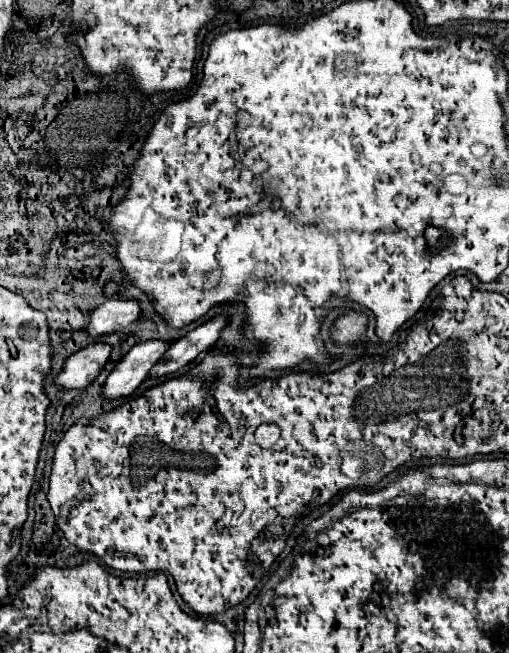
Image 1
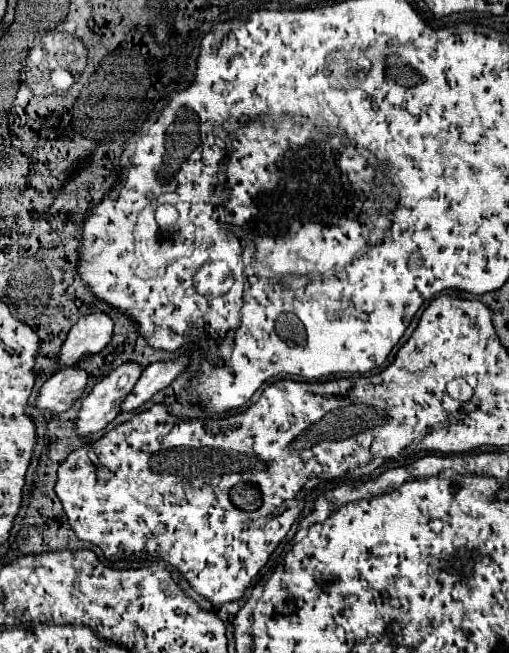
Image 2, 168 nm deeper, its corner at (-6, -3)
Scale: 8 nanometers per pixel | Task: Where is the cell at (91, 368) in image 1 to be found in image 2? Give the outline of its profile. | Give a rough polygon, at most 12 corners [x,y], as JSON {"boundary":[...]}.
{"boundary":[[59,369],[39,391],[35,407],[59,415],[83,393],[87,373]]}

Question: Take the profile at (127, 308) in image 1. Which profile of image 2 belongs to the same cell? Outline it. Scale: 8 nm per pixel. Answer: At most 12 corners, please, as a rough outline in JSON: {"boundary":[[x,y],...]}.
{"boundary":[[105,313],[75,323],[57,357],[73,367],[99,353],[113,333]]}

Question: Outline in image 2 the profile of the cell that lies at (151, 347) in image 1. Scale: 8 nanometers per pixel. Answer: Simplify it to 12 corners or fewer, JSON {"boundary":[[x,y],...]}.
{"boundary":[[125,363],[93,387],[77,437],[105,429],[143,369]]}

